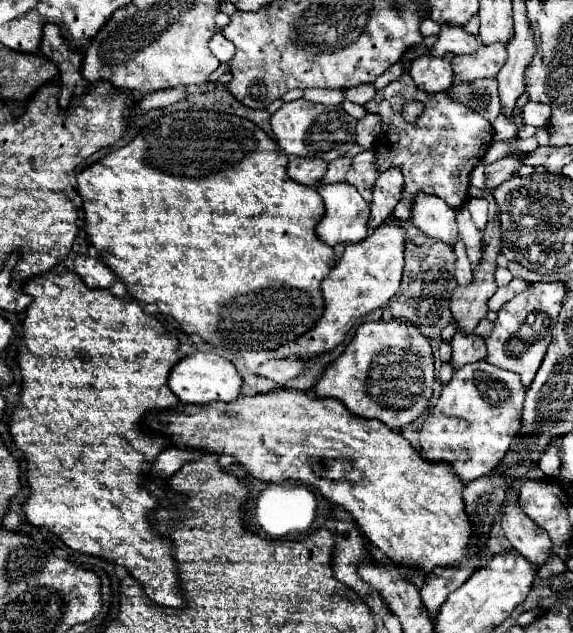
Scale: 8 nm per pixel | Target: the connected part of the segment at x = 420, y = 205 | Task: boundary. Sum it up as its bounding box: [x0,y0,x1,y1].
[412,193,458,245]

